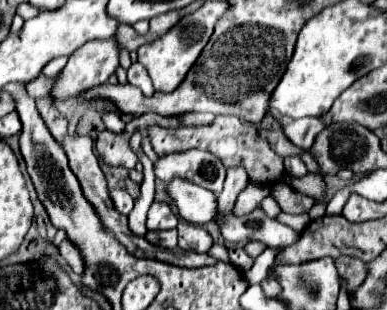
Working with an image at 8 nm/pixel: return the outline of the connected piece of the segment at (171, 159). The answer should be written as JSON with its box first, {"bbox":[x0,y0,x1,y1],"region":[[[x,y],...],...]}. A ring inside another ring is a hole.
{"bbox":[153,150,225,194],"region":[[[187,150],[173,152],[171,156],[163,156],[153,162],[155,176],[163,182],[179,176],[183,180],[191,180],[197,186],[203,186],[215,194],[221,194],[225,180],[225,166],[217,156],[205,150]]]}

